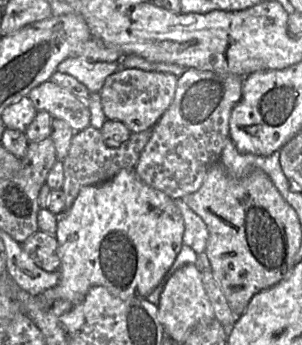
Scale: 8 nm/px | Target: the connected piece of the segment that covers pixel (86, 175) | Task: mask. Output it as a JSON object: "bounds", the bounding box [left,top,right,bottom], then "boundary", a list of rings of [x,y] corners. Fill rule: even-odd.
{"bounds":[62,126,152,211],"boundary":[[[88,126],[83,131],[76,132],[72,138],[68,154],[62,161],[64,170],[62,191],[65,195],[64,211],[67,211],[72,206],[82,188],[106,182],[121,170],[134,168],[151,133],[152,129],[133,132],[129,139],[119,147],[110,148],[103,142],[100,130],[92,126]]]}

